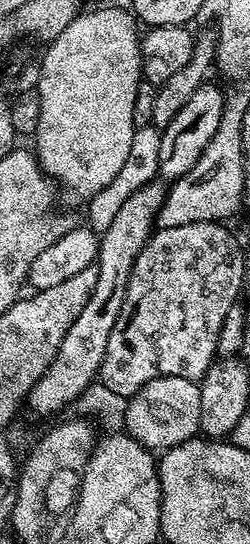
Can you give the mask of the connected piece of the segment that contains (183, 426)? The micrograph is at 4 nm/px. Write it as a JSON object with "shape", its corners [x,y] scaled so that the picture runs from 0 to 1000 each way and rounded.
{"shape":[[[712,691],[608,697],[512,733],[496,792],[600,827],[700,825],[732,811],[776,807],[800,792],[800,722],[800,708],[764,697]]]}

